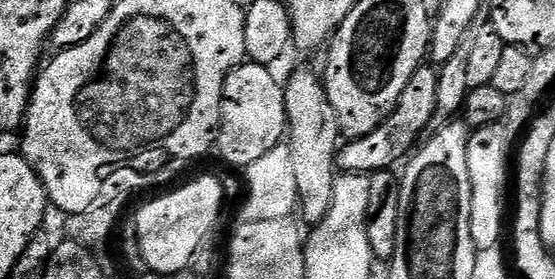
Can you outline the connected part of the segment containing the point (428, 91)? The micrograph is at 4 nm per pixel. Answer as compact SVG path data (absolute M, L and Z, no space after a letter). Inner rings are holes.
M430 64L419 66L416 72L412 72L412 80L408 80L406 93L400 96L398 107L387 116L384 124L380 124L380 128L368 132L368 136L349 139L337 151L337 169L348 174L369 176L378 170L397 167L397 162L401 163L415 149L419 139L430 130L430 121L436 112L437 84L438 70L430 67Z

